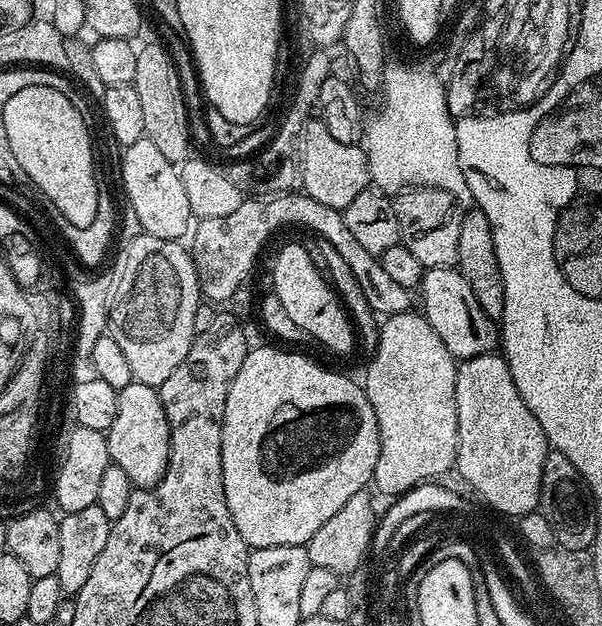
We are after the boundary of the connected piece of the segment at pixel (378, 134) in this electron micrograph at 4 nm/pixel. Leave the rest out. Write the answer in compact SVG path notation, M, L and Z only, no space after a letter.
M388 65L383 72L383 107L375 119L365 126L365 149L372 183L378 189L394 196L401 190L413 186L432 186L441 188L455 197L460 206L472 205L469 184L465 184L465 176L461 172L459 153L457 152L456 119L452 118L447 107L447 87L442 77L430 74L419 66Z

